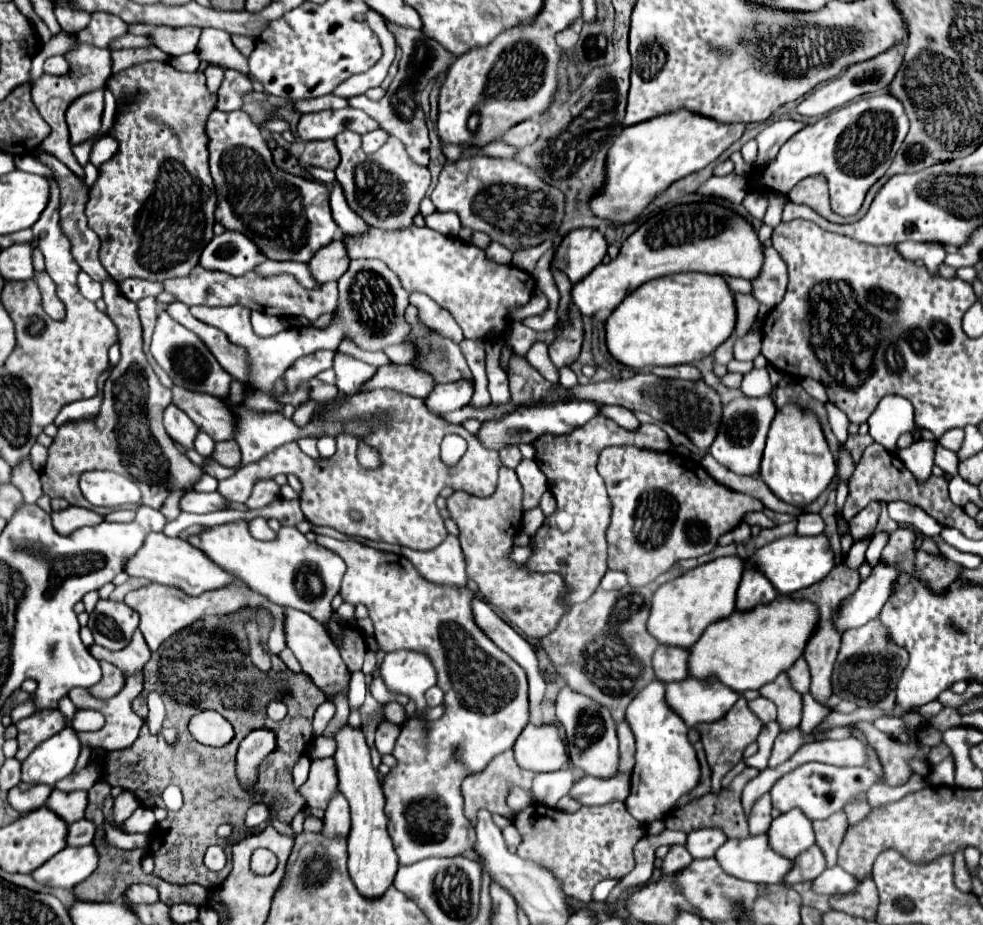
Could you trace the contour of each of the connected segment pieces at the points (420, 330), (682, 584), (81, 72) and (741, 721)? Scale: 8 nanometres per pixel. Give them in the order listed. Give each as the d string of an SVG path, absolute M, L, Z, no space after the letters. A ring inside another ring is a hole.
M408 306L404 316L410 324L410 334L406 336L406 340L414 342L418 348L418 354L412 362L414 368L428 372L436 380L436 384L472 378L464 354L454 340L444 338L434 330L426 328L418 318L416 306Z
M722 556L702 566L696 566L682 576L660 586L652 600L648 632L660 644L690 648L702 636L708 624L730 616L736 608L736 590L746 570L746 560L740 556Z
M74 38L72 46L66 50L66 60L70 62L70 70L64 76L50 76L50 74L42 74L38 80L32 82L32 100L38 108L38 112L42 114L42 118L50 124L52 132L50 136L42 142L42 148L46 152L50 152L52 156L56 156L58 160L62 160L76 176L84 178L84 168L80 168L80 164L76 164L76 158L72 154L72 146L70 146L70 136L68 136L68 126L64 120L66 108L70 106L70 102L86 92L104 88L104 82L108 80L108 76L112 74L112 60L110 60L110 52L96 48L92 44L84 44L80 40Z
M740 698L738 704L734 704L734 708L730 708L730 712L712 722L712 724L696 724L694 726L696 730L700 730L700 742L704 744L704 752L706 752L706 758L708 758L708 764L712 768L712 774L714 774L714 782L712 782L712 792L718 792L720 790L720 780L730 772L732 766L736 766L740 760L742 760L742 752L744 748L754 742L762 730L762 722L758 720L758 716L748 708L748 702L746 698Z

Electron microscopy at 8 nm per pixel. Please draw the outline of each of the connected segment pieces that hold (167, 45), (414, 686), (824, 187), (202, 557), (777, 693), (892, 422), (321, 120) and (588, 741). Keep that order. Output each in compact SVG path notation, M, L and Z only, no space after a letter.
M130 24L128 32L136 36L150 36L152 42L168 56L182 56L194 52L200 38L200 28L196 26L172 28L172 26L152 26L152 24Z
M412 650L388 652L380 666L380 674L390 690L414 698L418 706L418 720L428 722L422 716L422 712L428 708L424 692L436 686L436 670L430 658L422 652Z
M810 176L802 182L798 182L798 186L794 186L790 192L788 192L788 198L794 202L794 204L806 204L810 206L812 210L816 210L820 216L824 216L826 220L830 222L838 222L838 224L848 224L848 222L856 222L860 220L866 212L868 212L868 206L872 202L872 198L876 196L880 184L872 186L870 192L868 192L868 202L862 204L862 208L854 214L854 216L838 216L832 212L830 208L830 202L828 202L828 184L822 176Z
M150 534L146 536L142 548L124 562L122 568L130 578L148 578L150 582L166 584L166 586L176 586L186 590L190 596L198 596L206 590L222 588L226 582L230 582L234 576L222 570L218 564L214 564L204 552L198 548L190 546L182 538L170 538L166 534Z
M780 674L776 680L762 686L760 694L778 706L778 724L782 732L788 732L800 724L802 700L800 694L790 688L786 674Z
M884 396L868 418L868 426L872 440L892 452L898 436L914 430L914 408L902 396Z
M342 108L342 110L322 110L300 118L298 136L302 140L326 140L334 138L338 132L350 128L356 134L366 134L376 130L376 122L366 116L364 110Z
M564 686L556 698L556 716L566 730L566 742L574 768L598 778L614 776L614 772L618 770L618 736L616 722L610 710L594 702L592 698Z

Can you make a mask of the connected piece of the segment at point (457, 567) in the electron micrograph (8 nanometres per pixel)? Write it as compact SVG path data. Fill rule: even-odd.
M448 536L440 546L426 552L414 552L414 550L402 548L402 554L404 556L408 554L406 558L428 580L438 584L466 586L466 564L464 564L462 548L456 536Z

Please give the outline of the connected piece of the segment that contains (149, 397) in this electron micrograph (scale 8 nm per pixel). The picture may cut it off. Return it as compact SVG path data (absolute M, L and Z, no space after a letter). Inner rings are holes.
M102 282L102 284L104 284L106 314L110 316L110 320L118 328L118 344L120 344L122 360L114 366L110 378L106 380L104 402L102 402L100 414L94 420L70 422L70 424L64 424L64 426L58 428L58 434L54 436L54 440L52 440L52 444L48 448L48 462L40 472L40 480L42 480L44 494L48 494L50 498L64 498L72 506L90 508L96 514L106 516L104 508L92 506L82 496L82 492L78 490L78 480L80 480L82 472L86 472L86 470L112 470L112 472L126 474L128 478L138 480L138 488L142 492L140 504L150 506L150 508L160 508L162 502L166 500L168 492L172 492L172 490L190 490L194 486L194 482L202 476L202 468L192 464L184 454L178 452L178 446L170 440L170 436L166 434L166 430L162 426L162 412L172 402L172 392L160 384L158 376L154 374L154 370L146 362L146 356L144 356L144 350L142 350L142 326L140 326L140 320L138 320L136 304L128 302L126 298L122 298L118 294L118 284L116 282Z

